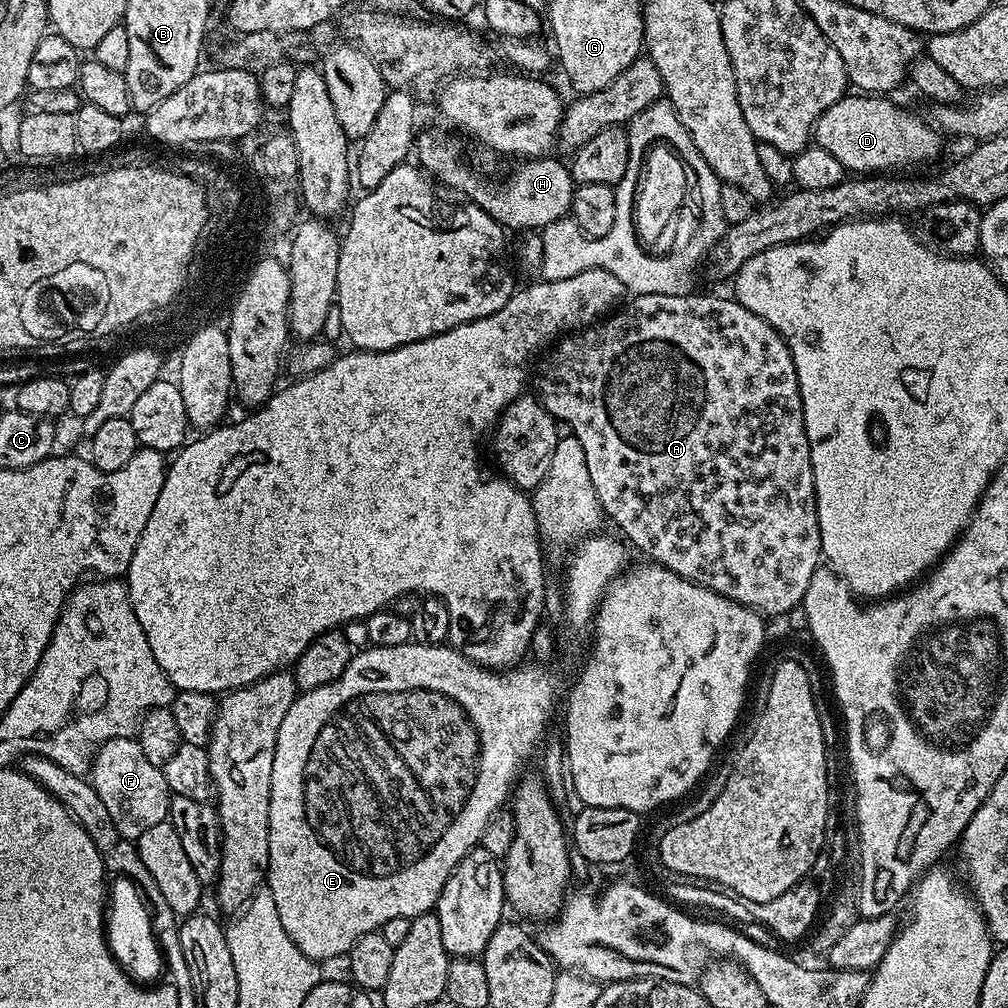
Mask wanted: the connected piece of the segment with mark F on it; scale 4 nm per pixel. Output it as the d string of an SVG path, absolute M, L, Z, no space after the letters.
M123 736L108 740L96 749L90 769L90 779L98 798L110 810L114 826L130 841L136 841L150 826L168 818L170 793L164 777L163 767L152 764L146 754L142 754L139 739Z

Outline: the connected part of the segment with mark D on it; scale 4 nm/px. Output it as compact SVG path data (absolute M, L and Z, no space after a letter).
M845 94L817 118L814 144L826 154L834 154L849 173L884 174L887 168L924 164L939 154L941 133L928 124L922 117L899 108L887 95Z

